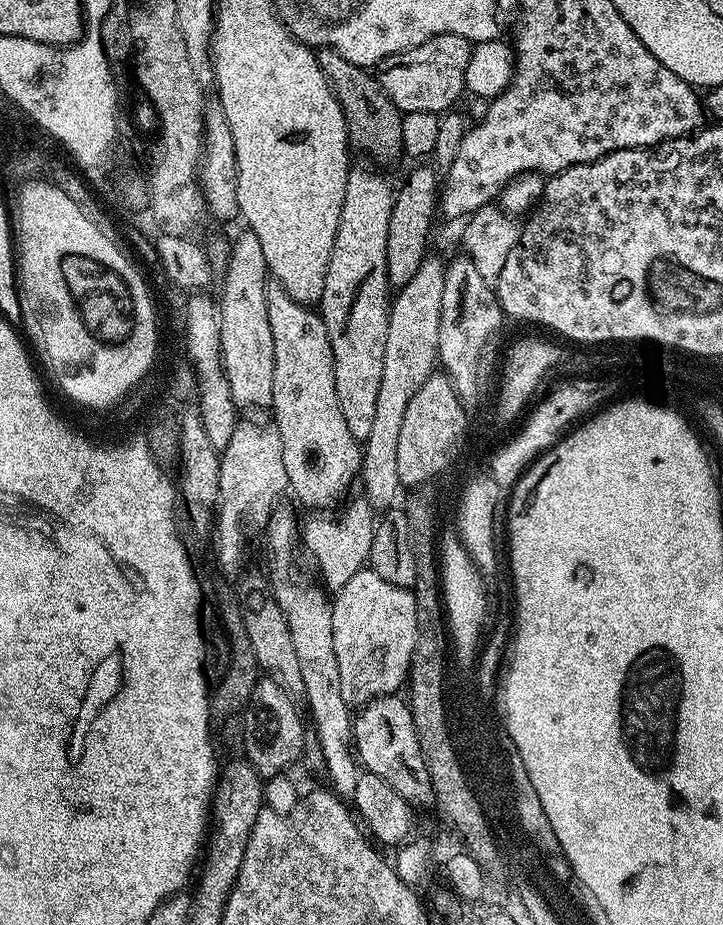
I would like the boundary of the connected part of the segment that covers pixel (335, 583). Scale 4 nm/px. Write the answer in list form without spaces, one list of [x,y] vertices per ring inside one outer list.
[[[364,498],[351,500],[343,505],[344,509],[341,507],[335,513],[336,520],[323,520],[320,517],[323,515],[312,514],[309,515],[312,517],[302,524],[303,551],[305,548],[312,555],[312,560],[316,563],[321,578],[324,579],[323,587],[328,590],[339,590],[342,586],[346,586],[346,582],[350,582],[350,578],[354,578],[354,574],[358,574],[361,568],[368,564],[371,539],[374,538],[377,521],[367,500]]]

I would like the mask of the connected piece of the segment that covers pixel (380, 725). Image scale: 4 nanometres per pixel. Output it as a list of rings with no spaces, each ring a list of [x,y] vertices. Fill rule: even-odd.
[[[400,694],[379,696],[371,704],[365,704],[355,713],[352,726],[354,752],[362,765],[363,771],[382,778],[409,805],[428,806],[427,787],[431,784],[430,774],[418,759],[420,751],[415,739],[410,738],[407,730],[394,730],[394,722],[404,724],[410,716],[407,703]]]

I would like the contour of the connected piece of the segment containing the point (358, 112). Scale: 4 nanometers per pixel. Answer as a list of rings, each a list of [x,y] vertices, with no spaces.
[[[321,48],[316,52],[316,60],[322,66],[332,93],[344,111],[348,123],[348,139],[353,149],[361,148],[369,152],[376,160],[401,159],[402,146],[402,113],[390,102],[390,98],[382,90],[379,79],[369,69],[354,66],[354,62],[346,62],[342,54],[333,48]]]

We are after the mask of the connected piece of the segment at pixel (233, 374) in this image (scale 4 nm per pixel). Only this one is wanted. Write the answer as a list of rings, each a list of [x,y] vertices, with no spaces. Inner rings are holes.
[[[241,231],[240,237],[232,240],[232,253],[230,254],[229,265],[226,269],[225,278],[219,285],[220,300],[218,296],[218,315],[220,317],[220,362],[224,370],[224,377],[228,379],[230,386],[230,394],[232,400],[236,404],[237,409],[244,410],[251,404],[271,405],[272,391],[274,390],[274,334],[270,334],[270,318],[266,318],[266,294],[270,287],[268,267],[266,266],[266,254],[262,254],[262,246],[258,242],[258,238],[250,231]]]

